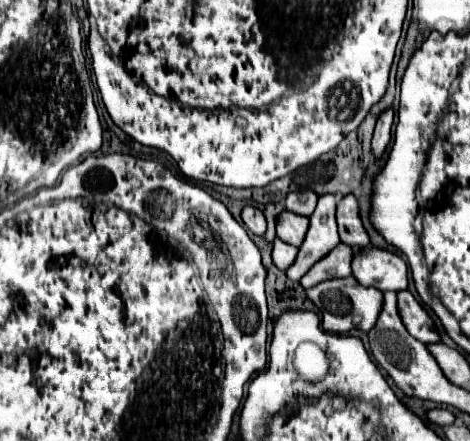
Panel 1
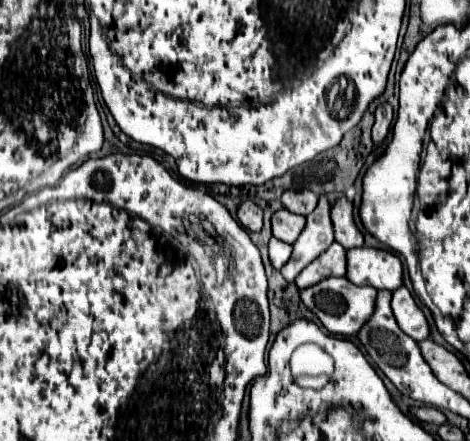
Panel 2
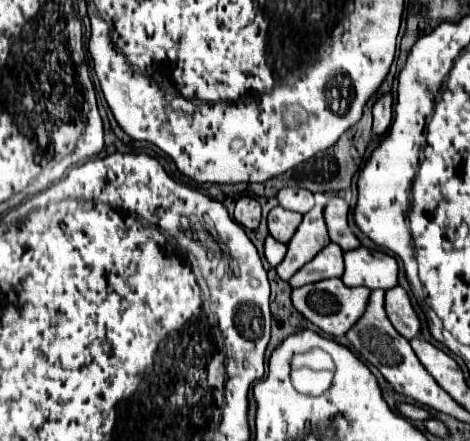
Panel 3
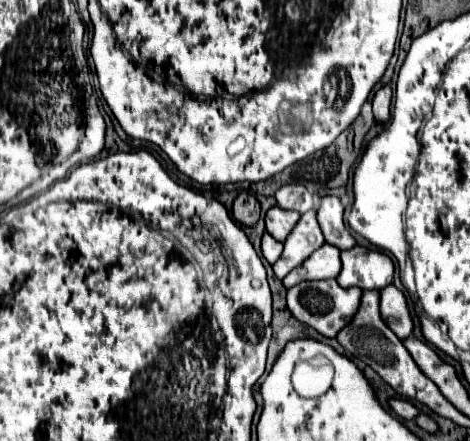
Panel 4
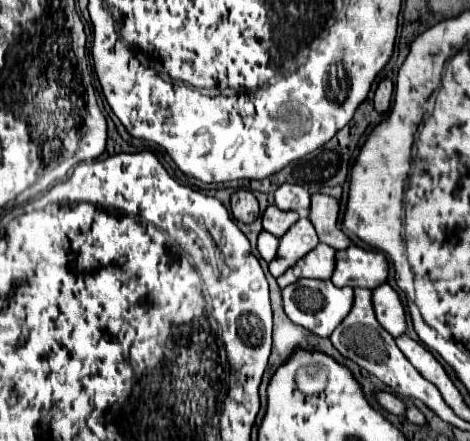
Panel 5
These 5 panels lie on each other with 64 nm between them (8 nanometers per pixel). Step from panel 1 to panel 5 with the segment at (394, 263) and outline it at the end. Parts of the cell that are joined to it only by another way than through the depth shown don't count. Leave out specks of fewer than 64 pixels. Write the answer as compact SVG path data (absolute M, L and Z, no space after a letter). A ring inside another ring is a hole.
M350 246L336 252L336 272L332 282L336 286L352 288L378 288L388 280L388 260L382 252L364 250L360 246Z

